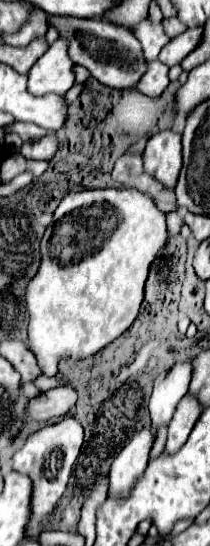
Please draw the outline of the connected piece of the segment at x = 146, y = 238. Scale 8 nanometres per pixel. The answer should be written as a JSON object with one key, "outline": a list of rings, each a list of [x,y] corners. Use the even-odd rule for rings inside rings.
{"outline":[[[95,188],[69,192],[59,202],[53,214],[63,214],[51,226],[49,238],[43,244],[43,258],[37,274],[25,288],[25,308],[29,314],[27,340],[29,350],[37,356],[41,372],[45,376],[55,376],[59,372],[59,360],[73,358],[83,360],[113,340],[117,340],[137,318],[139,306],[143,302],[143,284],[151,262],[155,260],[159,248],[167,242],[165,214],[155,208],[153,200],[139,190],[129,188]]]}

